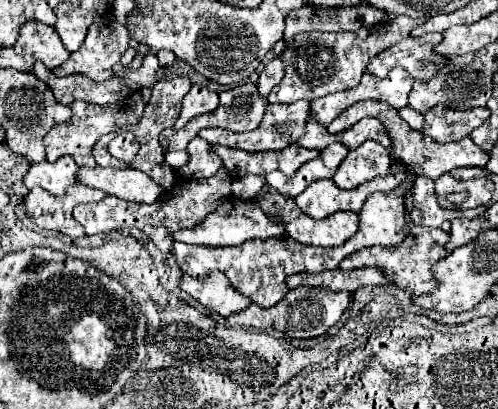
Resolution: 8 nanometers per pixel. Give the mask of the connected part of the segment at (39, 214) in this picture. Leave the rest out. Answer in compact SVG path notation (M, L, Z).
M75 183L70 187L70 193L62 197L48 195L44 189L34 187L24 199L26 215L32 223L42 229L60 231L70 237L84 237L84 227L76 223L72 217L72 209L81 202L98 202L106 197L106 193Z

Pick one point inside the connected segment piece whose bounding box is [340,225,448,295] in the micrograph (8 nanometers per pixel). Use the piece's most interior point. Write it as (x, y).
(409, 264)

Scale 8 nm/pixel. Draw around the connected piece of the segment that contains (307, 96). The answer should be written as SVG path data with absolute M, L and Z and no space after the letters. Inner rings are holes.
M406 15L388 17L376 27L362 27L358 31L340 31L340 33L300 33L292 43L284 45L280 57L284 57L284 79L270 91L268 103L294 103L294 101L312 101L330 93L352 89L360 83L362 73L366 71L368 61L380 51L400 43L410 35L414 27L420 25L420 19L410 19Z

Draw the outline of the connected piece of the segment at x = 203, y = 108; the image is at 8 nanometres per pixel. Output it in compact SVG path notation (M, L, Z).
M192 85L188 95L182 101L182 111L174 127L184 127L192 117L202 113L212 113L218 107L218 93L208 91L206 87Z

